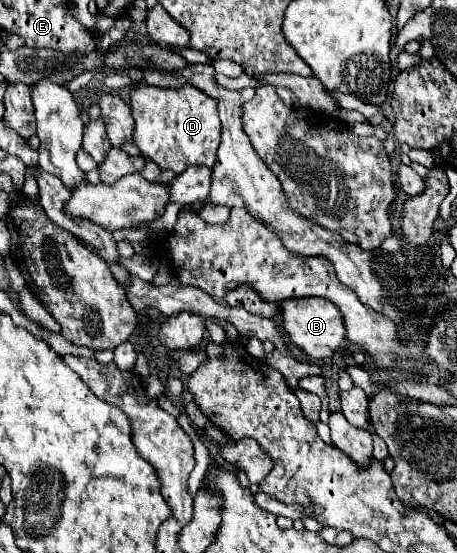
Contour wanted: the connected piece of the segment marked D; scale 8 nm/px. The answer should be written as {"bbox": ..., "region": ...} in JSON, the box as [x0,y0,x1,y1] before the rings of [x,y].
{"bbox":[130,83,220,173],"region":[[[138,83],[130,91],[130,109],[134,119],[134,143],[140,153],[152,159],[162,171],[172,169],[174,173],[182,173],[190,165],[206,165],[212,167],[216,163],[216,149],[220,145],[220,119],[216,101],[206,93],[194,89],[192,85],[184,85],[180,89],[162,89],[148,83]]]}

